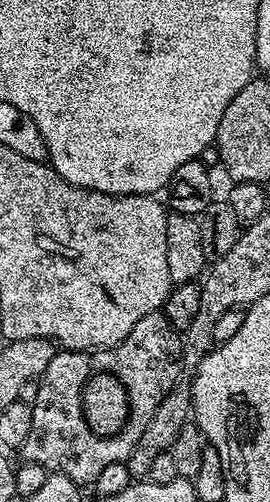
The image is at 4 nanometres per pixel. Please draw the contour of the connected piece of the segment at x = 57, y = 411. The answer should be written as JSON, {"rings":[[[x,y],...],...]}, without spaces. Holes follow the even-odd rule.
{"rings":[[[124,339],[122,343],[124,346],[119,343],[117,346],[111,346],[109,350],[96,350],[96,358],[84,358],[88,352],[86,350],[57,349],[54,360],[50,360],[50,364],[46,364],[46,372],[42,372],[39,377],[38,396],[35,397],[31,405],[33,428],[30,436],[26,436],[26,444],[22,447],[23,461],[42,464],[48,471],[64,474],[77,484],[95,483],[96,477],[110,464],[127,462],[128,457],[134,452],[138,440],[142,440],[142,432],[146,432],[146,424],[150,424],[154,412],[158,412],[158,404],[162,404],[162,400],[177,384],[172,378],[164,378],[164,370],[160,370],[160,374],[152,374],[152,370],[156,370],[156,366],[152,366],[152,358],[148,358],[148,354],[144,354],[144,350],[148,350],[148,346],[128,346],[128,342],[125,342]],[[97,371],[115,375],[118,381],[124,385],[128,394],[128,418],[117,434],[108,437],[96,434],[84,418],[83,412],[84,384]]]}

